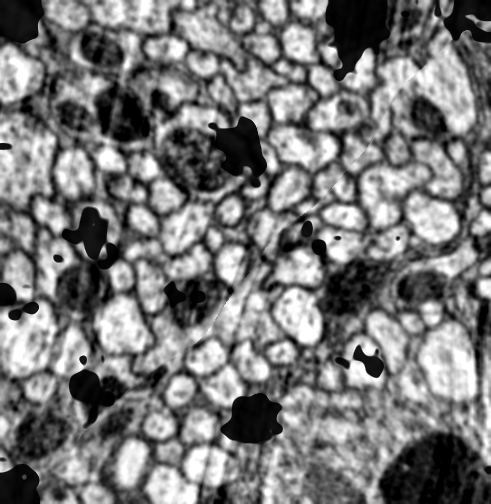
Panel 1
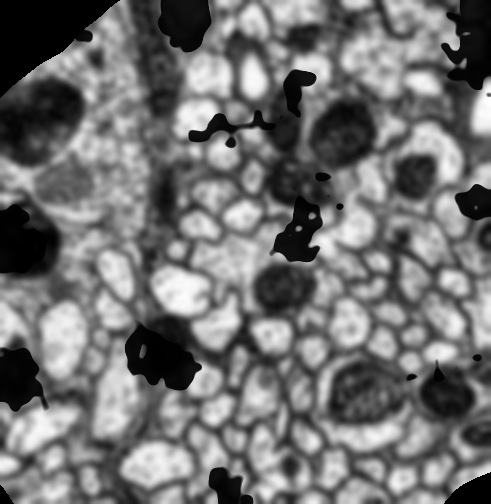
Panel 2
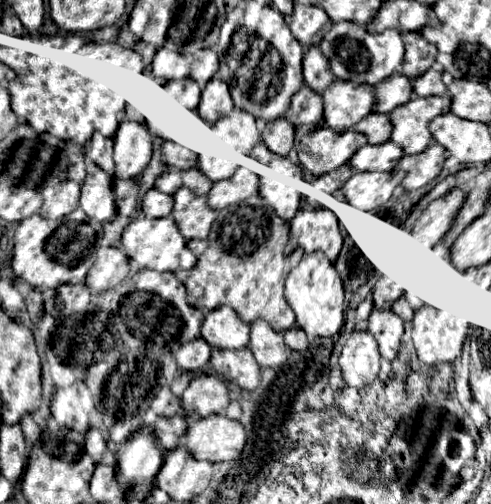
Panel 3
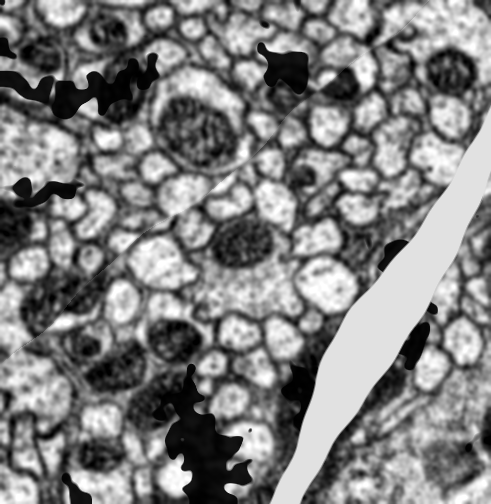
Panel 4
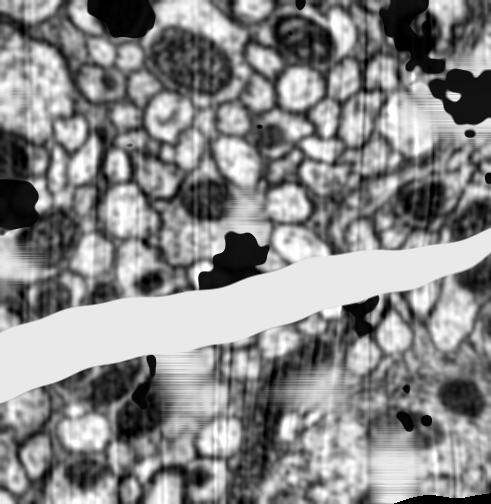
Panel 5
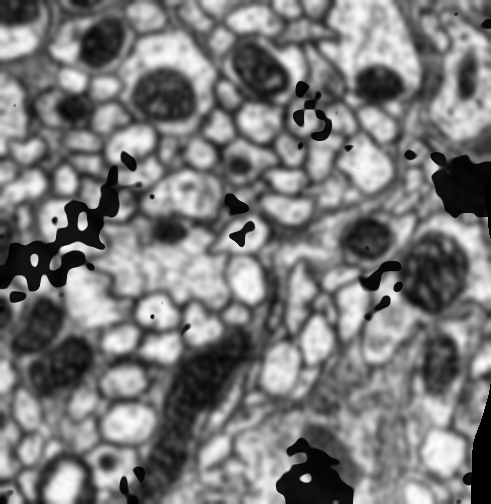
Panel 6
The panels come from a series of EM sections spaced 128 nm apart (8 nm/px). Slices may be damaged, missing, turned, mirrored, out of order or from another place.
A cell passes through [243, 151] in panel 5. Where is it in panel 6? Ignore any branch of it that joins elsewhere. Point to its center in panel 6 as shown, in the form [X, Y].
[188, 193]

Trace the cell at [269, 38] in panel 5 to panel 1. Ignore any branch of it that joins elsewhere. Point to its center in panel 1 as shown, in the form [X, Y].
[299, 146]

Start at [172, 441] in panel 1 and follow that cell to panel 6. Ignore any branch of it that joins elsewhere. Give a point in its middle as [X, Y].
[78, 439]

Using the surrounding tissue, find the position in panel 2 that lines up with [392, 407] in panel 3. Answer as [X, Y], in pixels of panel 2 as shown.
[71, 249]

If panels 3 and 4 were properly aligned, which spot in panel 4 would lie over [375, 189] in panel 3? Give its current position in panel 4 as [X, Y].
[370, 207]

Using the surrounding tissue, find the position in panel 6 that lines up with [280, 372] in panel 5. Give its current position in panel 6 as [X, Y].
[208, 364]

